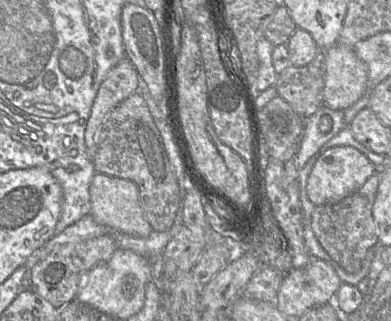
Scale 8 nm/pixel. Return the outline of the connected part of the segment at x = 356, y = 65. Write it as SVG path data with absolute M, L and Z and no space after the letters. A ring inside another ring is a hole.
M341 44L320 52L324 52L326 65L323 88L324 105L332 110L345 111L364 94L368 81L368 66L357 57L353 48Z

